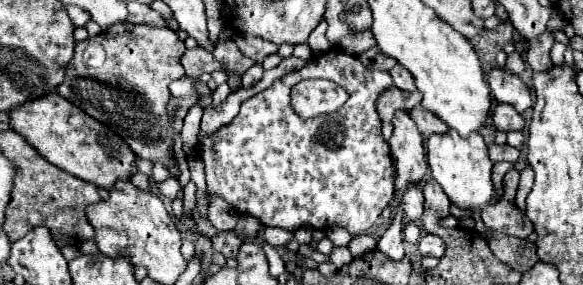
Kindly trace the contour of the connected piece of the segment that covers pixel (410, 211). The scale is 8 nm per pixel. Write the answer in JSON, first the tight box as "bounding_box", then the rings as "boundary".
{"bounding_box":[403,187,423,221],"boundary":[[[409,187],[403,197],[403,209],[405,209],[405,215],[411,219],[411,221],[417,221],[421,219],[423,215],[423,193],[419,187]]]}

